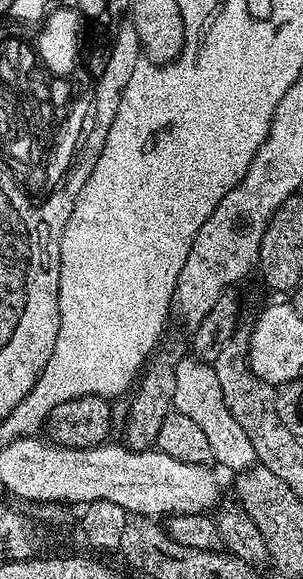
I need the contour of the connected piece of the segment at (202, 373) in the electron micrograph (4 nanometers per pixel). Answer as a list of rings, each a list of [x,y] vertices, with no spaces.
[[[186,357],[177,363],[175,369],[175,397],[171,404],[172,410],[183,413],[203,429],[207,437],[207,445],[211,445],[214,460],[225,467],[230,467],[233,473],[241,473],[252,468],[257,463],[257,454],[243,433],[239,421],[231,417],[227,405],[223,401],[223,389],[219,389],[219,377],[215,377],[215,369],[208,363],[202,363],[196,357]]]

